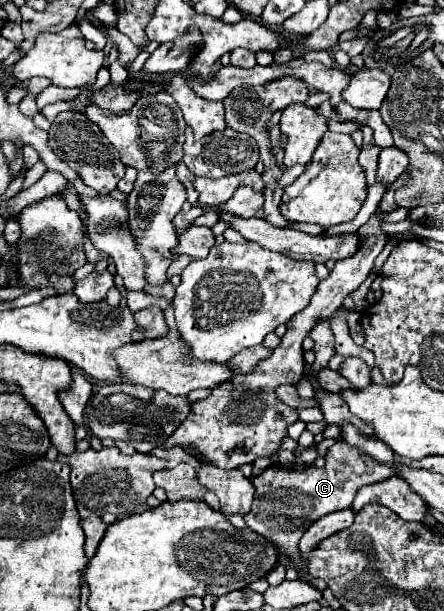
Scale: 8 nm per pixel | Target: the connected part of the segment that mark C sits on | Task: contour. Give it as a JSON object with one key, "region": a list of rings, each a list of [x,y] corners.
{"region":[[[339,440],[327,450],[323,468],[273,464],[263,474],[255,476],[255,500],[251,512],[243,516],[243,520],[251,530],[273,542],[273,546],[277,546],[277,550],[281,550],[281,554],[298,569],[299,576],[305,578],[302,572],[303,556],[299,556],[297,548],[303,532],[321,516],[349,508],[361,486],[387,480],[389,476],[395,476],[393,466],[381,464],[357,448],[351,448],[347,442]]]}

